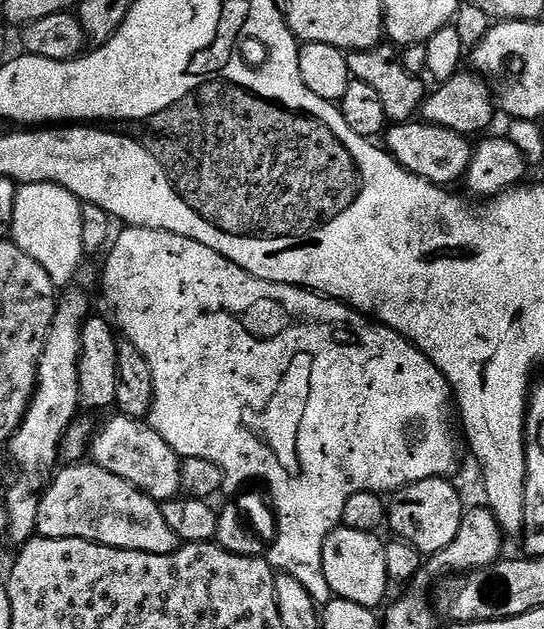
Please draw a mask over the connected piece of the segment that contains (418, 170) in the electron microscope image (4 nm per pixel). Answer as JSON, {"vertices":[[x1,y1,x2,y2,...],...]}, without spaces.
{"vertices":[[424,122,392,125,384,133,383,144,408,172,438,186,453,186,456,180,458,183,469,169,474,150,474,145,455,130]]}

